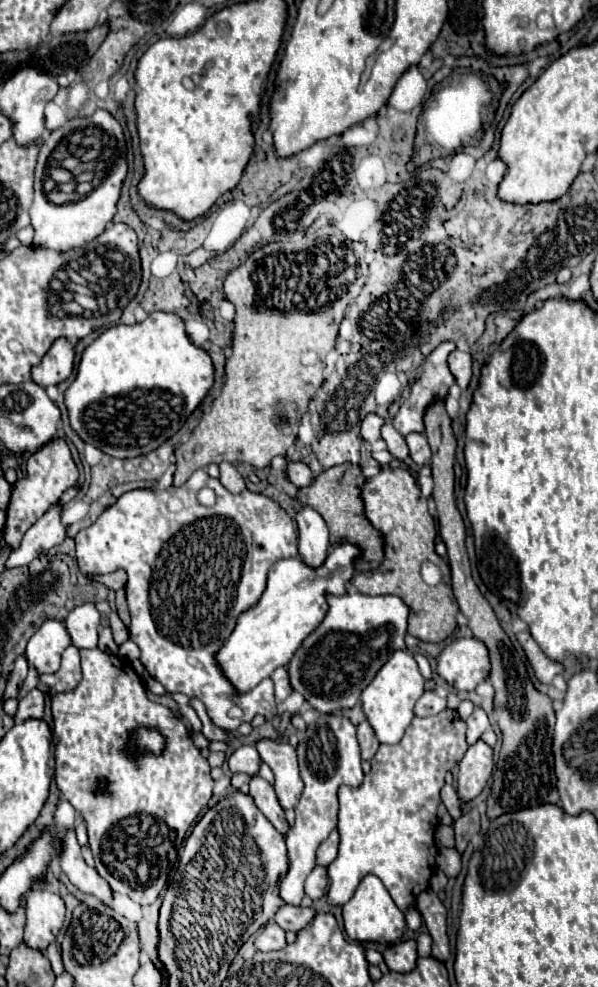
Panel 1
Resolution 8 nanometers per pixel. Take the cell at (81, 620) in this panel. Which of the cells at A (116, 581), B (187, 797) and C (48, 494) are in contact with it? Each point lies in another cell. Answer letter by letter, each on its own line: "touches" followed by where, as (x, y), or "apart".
A: apart
B: touches (88, 648)
C: apart

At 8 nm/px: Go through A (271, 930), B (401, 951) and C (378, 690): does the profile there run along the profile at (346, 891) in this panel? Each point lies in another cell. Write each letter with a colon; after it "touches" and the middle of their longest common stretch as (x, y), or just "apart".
A: apart
B: apart
C: touches (402, 735)

